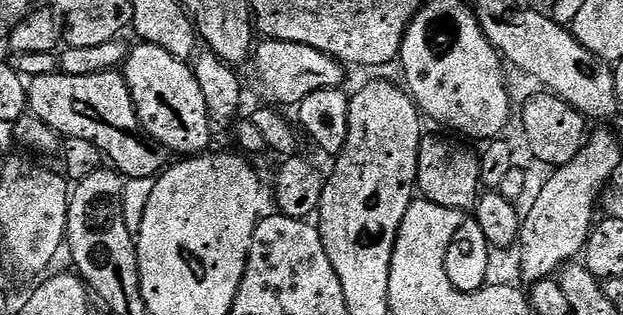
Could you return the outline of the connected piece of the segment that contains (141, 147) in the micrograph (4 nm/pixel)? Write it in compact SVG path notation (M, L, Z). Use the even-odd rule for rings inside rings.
M57 71L31 78L26 88L31 116L48 124L61 138L73 137L94 143L125 178L156 177L169 164L170 150L142 127L123 72L66 75Z

